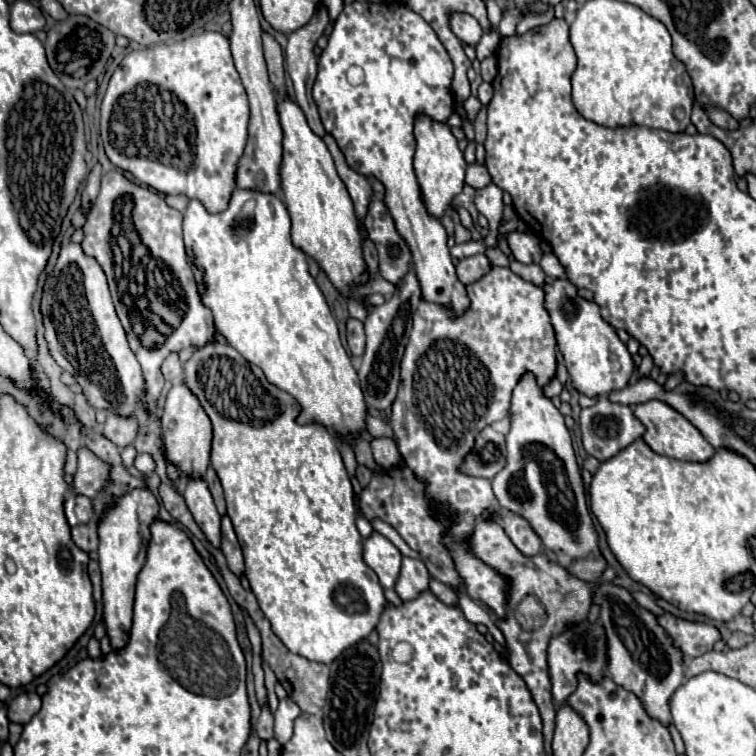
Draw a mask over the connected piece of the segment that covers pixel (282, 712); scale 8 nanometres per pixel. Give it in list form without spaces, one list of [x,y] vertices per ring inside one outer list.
[[[290,698],[280,700],[280,706],[274,714],[274,738],[280,744],[286,744],[286,740],[290,740],[290,736],[294,734],[294,720],[298,716],[302,716],[298,704],[294,704]]]

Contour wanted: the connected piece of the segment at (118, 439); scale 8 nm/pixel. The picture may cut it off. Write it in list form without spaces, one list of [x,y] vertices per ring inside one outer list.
[[[110,414],[102,426],[102,434],[118,448],[126,448],[128,444],[134,442],[138,434],[136,418],[120,418],[116,414]]]

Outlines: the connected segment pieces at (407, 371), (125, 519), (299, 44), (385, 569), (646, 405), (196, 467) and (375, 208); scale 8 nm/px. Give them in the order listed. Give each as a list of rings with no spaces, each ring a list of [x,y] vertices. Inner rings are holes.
[[[492,266],[488,274],[480,280],[466,286],[466,294],[470,298],[470,308],[462,314],[456,314],[452,308],[442,304],[430,304],[426,300],[420,302],[414,314],[412,336],[408,340],[404,358],[402,358],[402,380],[398,388],[398,396],[392,404],[390,426],[398,438],[398,450],[406,464],[414,470],[414,474],[428,482],[426,496],[438,504],[444,516],[454,516],[454,522],[444,536],[444,542],[456,562],[458,574],[466,582],[466,592],[472,598],[478,598],[488,608],[492,608],[498,616],[506,614],[506,582],[494,570],[476,560],[466,546],[466,538],[474,528],[474,516],[480,516],[484,508],[500,514],[500,506],[492,494],[490,482],[482,478],[470,478],[456,472],[456,466],[464,460],[464,456],[472,450],[474,438],[484,426],[490,426],[496,420],[504,420],[510,410],[512,390],[522,380],[526,372],[532,372],[538,380],[538,386],[546,386],[556,374],[556,340],[554,330],[550,326],[548,312],[542,304],[544,292],[540,286],[530,284],[516,276],[510,268]]]
[[[134,490],[126,496],[120,496],[116,506],[104,514],[98,524],[100,534],[100,572],[102,572],[102,590],[104,590],[104,624],[114,652],[126,646],[132,610],[134,610],[134,586],[136,576],[146,560],[148,546],[148,526],[158,516],[158,500],[150,490]]]
[[[320,6],[320,8],[316,10],[314,18],[312,18],[304,28],[300,28],[300,30],[296,30],[296,32],[292,32],[292,34],[288,36],[288,48],[286,48],[286,68],[288,68],[288,74],[290,74],[292,84],[294,84],[294,90],[296,90],[296,102],[298,102],[300,108],[304,110],[306,120],[308,120],[312,132],[314,132],[316,136],[320,136],[320,138],[326,136],[326,130],[324,130],[324,126],[322,126],[322,122],[320,122],[316,104],[314,104],[314,100],[312,100],[312,84],[314,84],[314,80],[316,80],[316,64],[318,64],[316,54],[314,54],[314,46],[316,46],[316,40],[322,36],[326,24],[328,24],[328,10],[326,10],[326,6]]]
[[[374,532],[366,542],[364,542],[364,562],[378,574],[378,580],[382,588],[392,590],[398,572],[400,572],[400,562],[402,554],[392,546],[390,540]]]
[[[650,400],[634,406],[634,416],[646,426],[644,442],[660,456],[676,458],[676,460],[690,460],[690,462],[704,462],[714,454],[714,448],[704,440],[704,436],[674,408],[670,408],[662,400]]]
[[[176,382],[168,392],[164,414],[162,414],[162,440],[166,460],[174,460],[178,468],[182,468],[182,478],[190,476],[204,476],[210,464],[210,442],[212,442],[212,424],[206,412],[202,410],[196,396],[184,386],[184,382]]]
[[[374,200],[364,218],[366,232],[378,250],[378,274],[396,284],[404,278],[410,264],[410,250],[398,236],[394,220],[382,200]]]

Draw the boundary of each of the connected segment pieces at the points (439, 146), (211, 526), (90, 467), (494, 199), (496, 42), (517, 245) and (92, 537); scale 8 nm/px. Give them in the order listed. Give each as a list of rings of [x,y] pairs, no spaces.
[[[418,116],[414,124],[414,136],[416,136],[416,156],[414,156],[414,170],[416,178],[424,196],[424,206],[430,216],[442,218],[452,200],[462,192],[464,188],[464,172],[466,172],[466,160],[464,154],[458,148],[456,138],[452,136],[448,124],[434,122],[426,116]]]
[[[186,480],[186,492],[184,492],[184,500],[188,510],[192,512],[198,528],[204,532],[204,536],[208,538],[208,542],[212,544],[212,548],[220,550],[220,540],[222,540],[222,532],[218,532],[220,528],[220,516],[216,512],[216,506],[212,502],[212,496],[208,492],[206,480]]]
[[[80,448],[78,450],[78,468],[74,474],[74,494],[82,494],[82,496],[96,496],[104,482],[108,478],[108,464],[102,462],[100,458],[96,458],[94,452],[90,452],[88,448]]]
[[[488,184],[482,190],[476,190],[476,208],[480,214],[484,214],[488,218],[489,233],[483,239],[487,247],[496,244],[498,236],[498,224],[503,218],[503,191],[496,184]]]
[[[492,31],[490,33],[484,33],[480,42],[475,47],[476,59],[479,61],[494,55],[500,45],[501,36],[498,31]]]
[[[510,232],[506,236],[508,246],[512,250],[512,256],[522,264],[538,264],[542,256],[542,248],[536,236],[526,232]]]
[[[78,524],[78,526],[74,526],[72,528],[72,540],[84,552],[92,552],[92,550],[98,548],[98,536],[90,528],[90,524]]]

